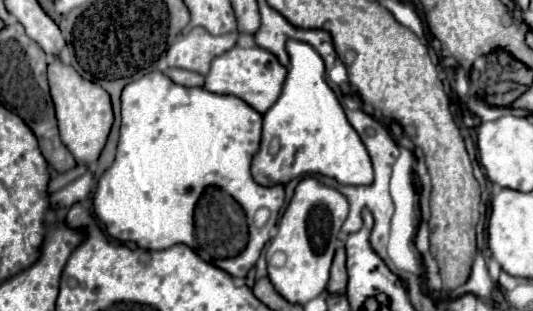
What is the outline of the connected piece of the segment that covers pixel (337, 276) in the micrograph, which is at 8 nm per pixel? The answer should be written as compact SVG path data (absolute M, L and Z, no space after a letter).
M338 248L334 256L334 264L330 270L330 282L328 290L330 294L346 294L346 284L348 284L348 274L346 274L346 254L344 248Z

